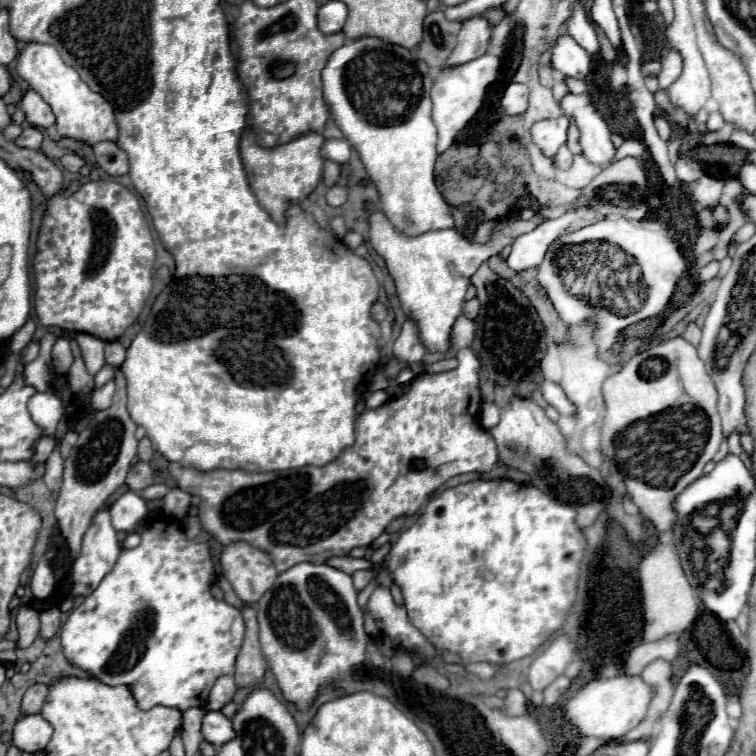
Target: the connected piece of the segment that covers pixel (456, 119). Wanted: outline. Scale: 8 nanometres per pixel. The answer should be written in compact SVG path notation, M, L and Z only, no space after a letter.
M494 55L478 57L470 63L458 65L458 67L442 67L438 75L434 77L432 87L432 119L438 129L438 153L446 151L460 136L460 131L466 127L466 123L478 113L478 109L484 103L484 95L488 91L488 85L496 81L500 69L500 59Z

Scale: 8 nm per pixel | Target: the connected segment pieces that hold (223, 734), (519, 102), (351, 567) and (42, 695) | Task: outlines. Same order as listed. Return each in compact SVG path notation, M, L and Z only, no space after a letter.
M208 711L202 719L202 735L208 743L222 747L230 739L234 739L236 733L232 729L232 721L226 715L222 715L220 711Z
M510 83L502 95L502 109L508 115L520 115L528 107L528 87L524 83Z
M334 557L334 559L326 559L326 565L346 571L346 573L354 573L358 569L372 569L372 563L366 559L352 559L352 557Z
M42 683L32 685L32 687L24 693L22 711L24 711L24 713L38 713L38 711L42 709L42 703L44 703L48 691L50 691L48 685L42 685Z

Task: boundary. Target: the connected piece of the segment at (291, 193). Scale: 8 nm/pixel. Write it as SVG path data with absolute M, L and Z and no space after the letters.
M252 127L244 129L240 139L240 155L242 155L242 163L246 169L250 187L258 203L272 215L276 223L284 221L284 211L290 203L300 203L318 185L318 179L322 175L322 163L324 163L324 157L320 155L322 143L324 143L324 137L320 133L308 131L306 135L300 135L298 139L292 139L284 145L264 149L258 145L258 139Z

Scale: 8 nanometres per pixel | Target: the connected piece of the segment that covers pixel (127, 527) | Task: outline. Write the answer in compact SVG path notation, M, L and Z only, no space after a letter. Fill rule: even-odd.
M126 491L114 501L114 505L110 507L110 515L112 515L112 525L116 531L132 533L136 525L148 515L146 501L140 499L134 491Z

